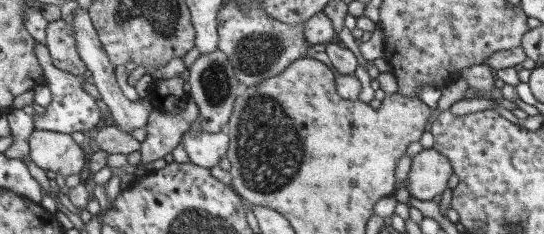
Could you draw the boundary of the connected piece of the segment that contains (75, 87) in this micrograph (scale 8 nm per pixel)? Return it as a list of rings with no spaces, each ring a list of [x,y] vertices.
[[[35,40],[35,53],[40,66],[43,68],[43,73],[48,81],[52,96],[52,101],[45,108],[45,114],[37,114],[37,112],[34,112],[32,115],[35,120],[36,129],[69,135],[72,134],[72,132],[84,132],[84,130],[89,130],[93,133],[99,125],[106,122],[103,113],[96,105],[96,99],[84,91],[82,87],[82,82],[85,80],[84,75],[75,75],[71,72],[56,68],[51,60],[46,44],[37,42],[37,40]]]

